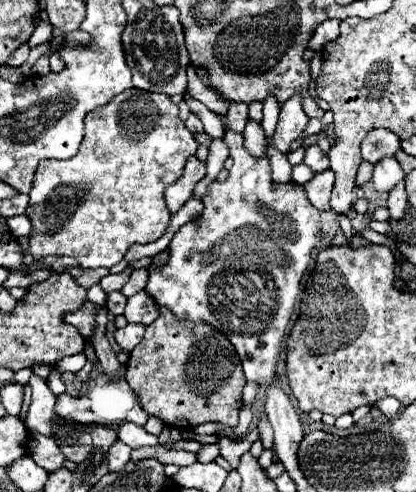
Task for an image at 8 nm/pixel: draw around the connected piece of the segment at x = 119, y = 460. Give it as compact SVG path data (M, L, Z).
M116 441L108 451L108 471L112 471L112 473L120 471L130 461L130 451L132 449L126 443Z

